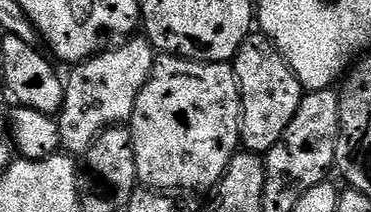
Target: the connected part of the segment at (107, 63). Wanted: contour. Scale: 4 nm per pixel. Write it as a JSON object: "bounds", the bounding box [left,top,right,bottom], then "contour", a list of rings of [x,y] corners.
{"bounds":[56,35,155,155],"contour":[[[144,35],[122,40],[114,49],[98,51],[85,61],[76,62],[64,78],[63,107],[56,114],[61,149],[69,155],[84,155],[103,132],[132,121],[139,91],[151,75],[155,50]]]}

